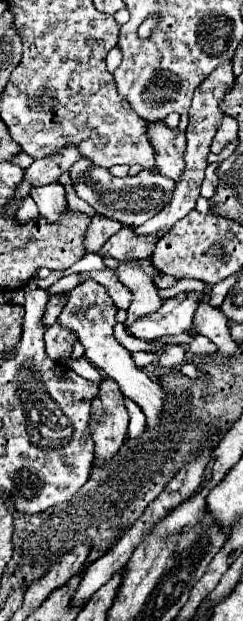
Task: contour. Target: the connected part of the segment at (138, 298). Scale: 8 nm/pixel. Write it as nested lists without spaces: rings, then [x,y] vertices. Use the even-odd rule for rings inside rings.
[[[125,261],[117,267],[117,273],[119,281],[133,291],[133,301],[131,307],[127,309],[127,321],[125,321],[125,327],[129,329],[139,317],[157,311],[163,301],[159,299],[159,289],[155,287],[153,279],[145,275],[145,271],[141,271],[139,267],[133,267],[129,261]]]

